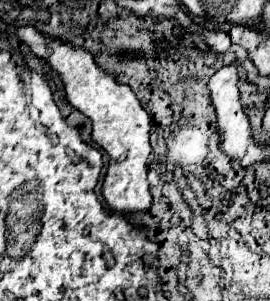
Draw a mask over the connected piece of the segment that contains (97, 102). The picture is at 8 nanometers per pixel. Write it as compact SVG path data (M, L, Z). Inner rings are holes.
M63 42L63 46L51 46L49 52L55 62L63 60L63 68L57 72L63 82L67 102L93 122L93 140L111 156L103 180L105 202L113 212L149 212L153 204L147 180L147 158L151 154L149 114L143 110L131 88L103 72L95 64L93 56L83 48L71 48Z

